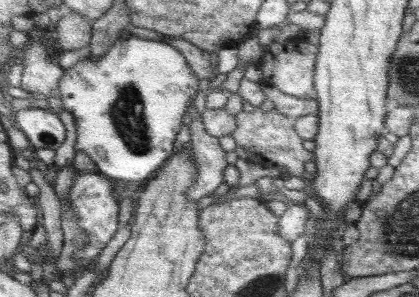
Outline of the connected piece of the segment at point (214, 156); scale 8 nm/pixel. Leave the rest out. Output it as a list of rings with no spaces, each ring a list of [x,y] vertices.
[[[189,105],[187,114],[192,115],[192,123],[189,125],[192,150],[197,158],[198,171],[201,172],[197,185],[190,189],[188,197],[199,200],[211,195],[225,182],[224,170],[229,164],[226,160],[226,152],[220,146],[218,138],[203,128],[203,119],[194,109],[194,105]]]

